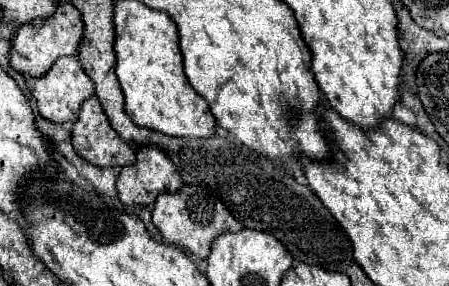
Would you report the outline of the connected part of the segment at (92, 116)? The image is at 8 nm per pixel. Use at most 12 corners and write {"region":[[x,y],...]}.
{"region":[[96,96],[72,128],[90,164],[124,168],[136,154],[110,126]]}

